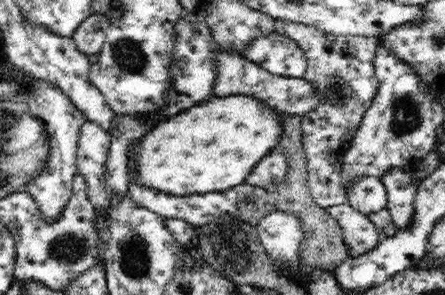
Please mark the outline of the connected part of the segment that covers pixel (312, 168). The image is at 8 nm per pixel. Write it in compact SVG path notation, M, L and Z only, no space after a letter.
M276 20L274 32L293 39L305 53L307 69L304 79L311 83L317 104L314 111L301 116L301 141L311 196L320 207L349 203L343 189L341 169L346 150L360 129L365 111L376 97L379 81L376 76L376 38L328 35L316 27L293 21Z

